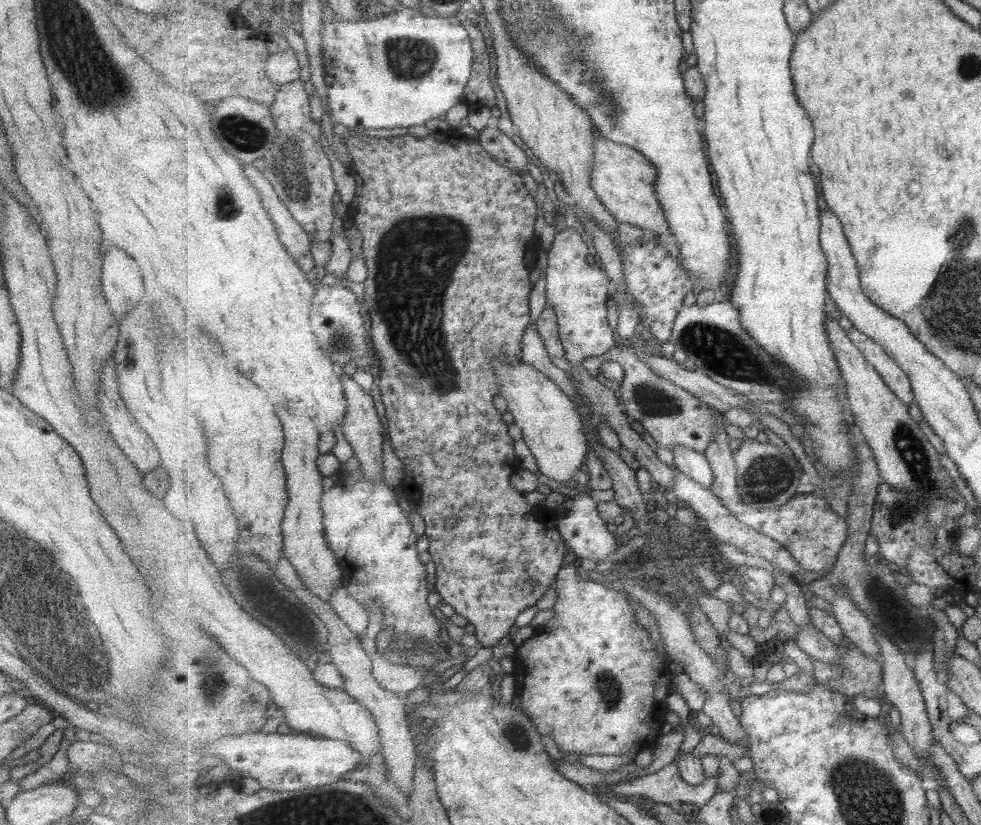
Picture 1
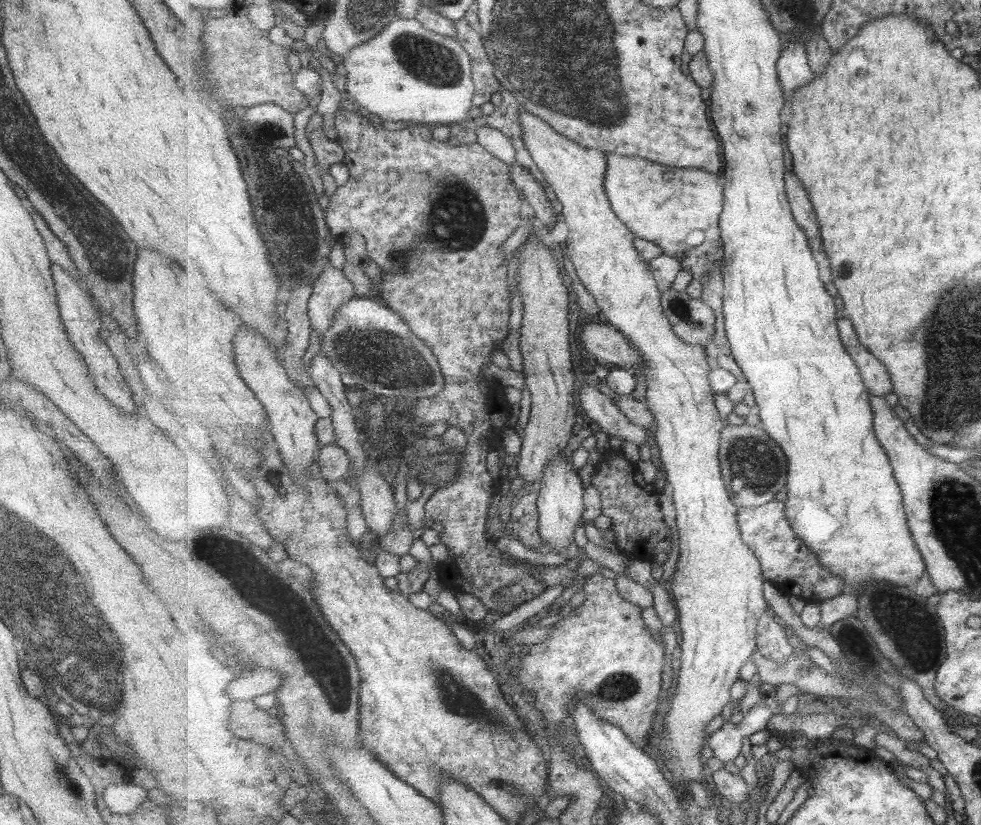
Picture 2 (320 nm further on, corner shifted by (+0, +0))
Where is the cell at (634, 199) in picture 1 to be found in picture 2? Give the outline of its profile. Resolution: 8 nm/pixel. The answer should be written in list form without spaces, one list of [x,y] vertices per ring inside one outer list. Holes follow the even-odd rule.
[[[617,153],[607,155],[607,196],[618,217],[636,236],[654,242],[663,249],[665,255],[680,260],[682,268],[690,271],[691,275],[699,281],[712,272],[720,272],[724,278],[726,252],[720,227],[725,198],[722,173],[713,174],[697,167],[685,169],[662,165],[637,156],[623,156]]]

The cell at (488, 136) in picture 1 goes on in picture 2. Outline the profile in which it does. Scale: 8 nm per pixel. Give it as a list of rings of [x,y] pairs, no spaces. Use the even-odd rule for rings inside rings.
[[[517,162],[510,168],[513,181],[524,197],[527,208],[535,215],[537,222],[544,224],[549,232],[557,224],[560,211],[557,210],[555,203],[547,198],[545,187],[527,168]]]

